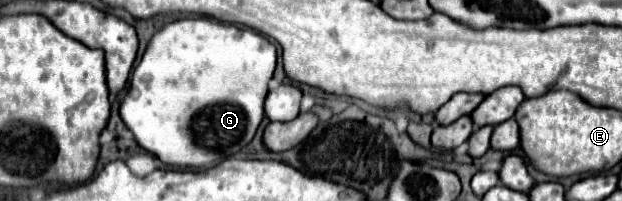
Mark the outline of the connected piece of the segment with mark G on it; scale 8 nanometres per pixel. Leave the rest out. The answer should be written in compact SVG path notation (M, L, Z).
M183 18L183 20L175 20L165 24L159 32L153 34L153 38L149 40L149 46L141 58L141 62L135 66L133 74L131 74L131 82L129 82L129 90L121 102L121 118L125 122L125 126L133 132L137 144L141 148L145 148L147 152L151 152L153 156L157 156L161 162L171 164L171 166L181 166L181 168L209 168L215 166L211 162L221 162L233 154L237 154L243 146L247 146L261 120L263 120L263 100L267 94L267 84L275 72L275 46L261 36L259 32L251 30L251 28L239 28L235 24L227 24L227 22L219 22L213 18Z

